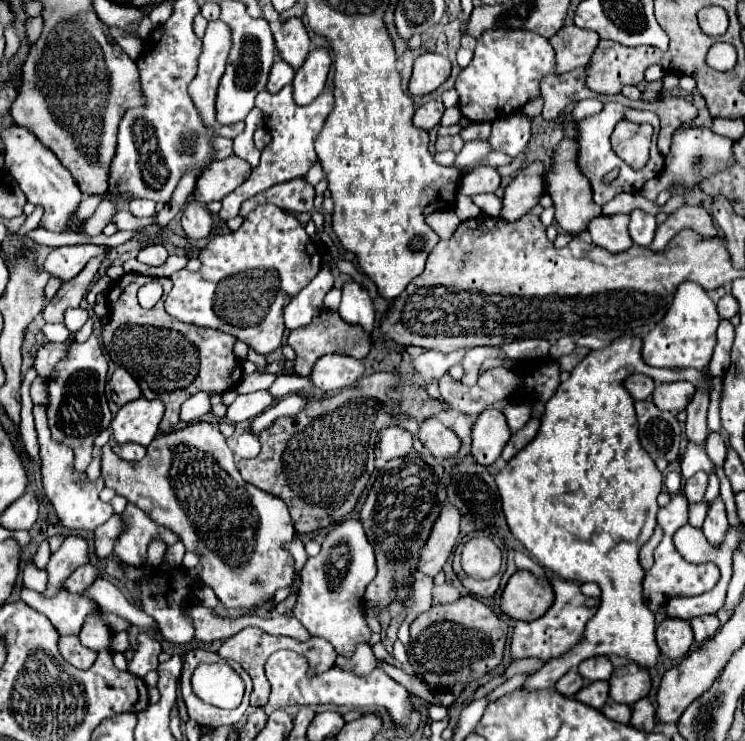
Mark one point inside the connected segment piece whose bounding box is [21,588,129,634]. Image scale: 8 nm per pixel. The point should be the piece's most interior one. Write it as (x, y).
(67, 611)

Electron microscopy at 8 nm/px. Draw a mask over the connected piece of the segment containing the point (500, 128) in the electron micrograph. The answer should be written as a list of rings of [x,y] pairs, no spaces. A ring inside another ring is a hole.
[[[513,114],[493,122],[489,146],[515,158],[527,146],[531,135],[531,118],[525,114]]]

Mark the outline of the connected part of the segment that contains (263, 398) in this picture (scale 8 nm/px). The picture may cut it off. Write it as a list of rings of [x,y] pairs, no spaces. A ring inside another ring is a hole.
[[[267,390],[251,392],[251,394],[239,394],[235,402],[229,406],[225,420],[229,422],[245,422],[255,416],[259,416],[263,410],[267,410],[275,402],[275,396],[271,396]]]

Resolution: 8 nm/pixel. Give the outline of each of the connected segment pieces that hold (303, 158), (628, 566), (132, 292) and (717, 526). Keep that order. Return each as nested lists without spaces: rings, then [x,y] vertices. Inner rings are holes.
[[[285,86],[277,94],[271,94],[267,90],[259,92],[259,96],[255,98],[255,106],[259,110],[263,110],[265,128],[271,134],[271,142],[261,152],[261,162],[259,162],[259,166],[253,168],[249,180],[245,180],[239,188],[235,188],[227,198],[221,200],[223,206],[221,206],[221,210],[219,210],[217,216],[223,222],[227,222],[229,218],[237,216],[241,202],[245,202],[247,198],[255,196],[257,192],[263,192],[263,190],[267,190],[267,188],[271,188],[275,184],[281,184],[281,182],[305,176],[309,172],[309,168],[317,160],[317,154],[313,150],[313,142],[315,142],[317,134],[321,132],[321,128],[323,128],[329,112],[333,110],[333,94],[331,92],[323,92],[311,104],[297,106],[293,102],[293,96],[291,96],[291,86]]]
[[[623,334],[615,338],[609,346],[591,350],[571,370],[569,380],[563,382],[557,388],[555,396],[545,404],[539,434],[495,476],[509,530],[535,556],[535,560],[567,580],[595,582],[603,590],[601,608],[587,622],[581,644],[577,644],[565,656],[547,662],[541,670],[537,670],[523,682],[521,690],[531,692],[553,688],[555,682],[565,672],[569,672],[569,668],[579,666],[585,658],[591,656],[617,654],[629,658],[641,668],[659,666],[661,652],[655,644],[655,618],[641,596],[641,582],[645,572],[637,560],[637,554],[655,530],[653,524],[657,524],[655,514],[659,510],[657,496],[663,488],[663,476],[639,444],[633,398],[623,386],[625,378],[631,374],[647,374],[655,383],[685,380],[695,384],[697,388],[705,388],[707,392],[713,386],[711,378],[705,378],[699,370],[661,370],[647,366],[641,360],[641,336]]]
[[[125,274],[107,290],[109,322],[103,326],[103,344],[111,360],[135,376],[143,390],[143,398],[159,398],[165,404],[165,414],[159,424],[161,432],[169,432],[177,426],[179,408],[189,396],[195,392],[225,392],[237,386],[243,376],[241,364],[233,354],[235,336],[215,328],[199,328],[197,324],[187,324],[169,316],[163,308],[167,294],[169,278]],[[153,280],[159,280],[165,292],[155,310],[143,310],[137,302],[137,290]]]
[[[717,498],[711,506],[709,506],[709,512],[707,512],[707,518],[705,518],[705,524],[703,524],[703,534],[707,536],[707,542],[711,546],[721,546],[723,542],[723,536],[727,534],[727,516],[725,516],[725,504],[721,498]]]

